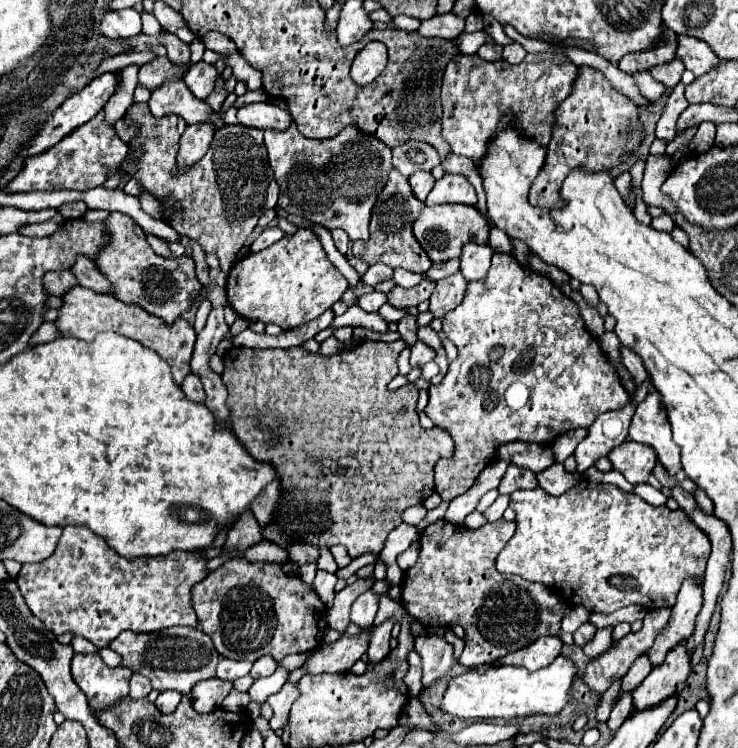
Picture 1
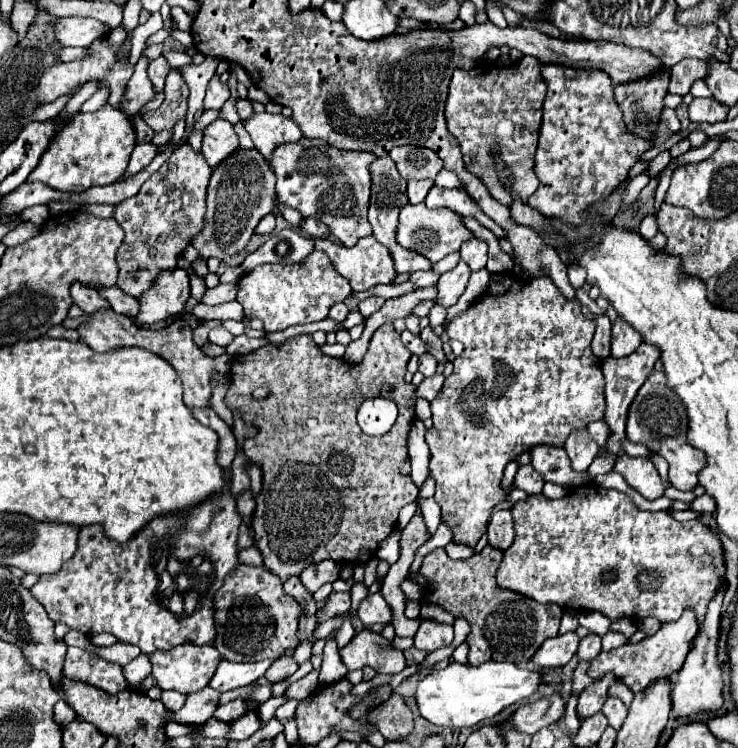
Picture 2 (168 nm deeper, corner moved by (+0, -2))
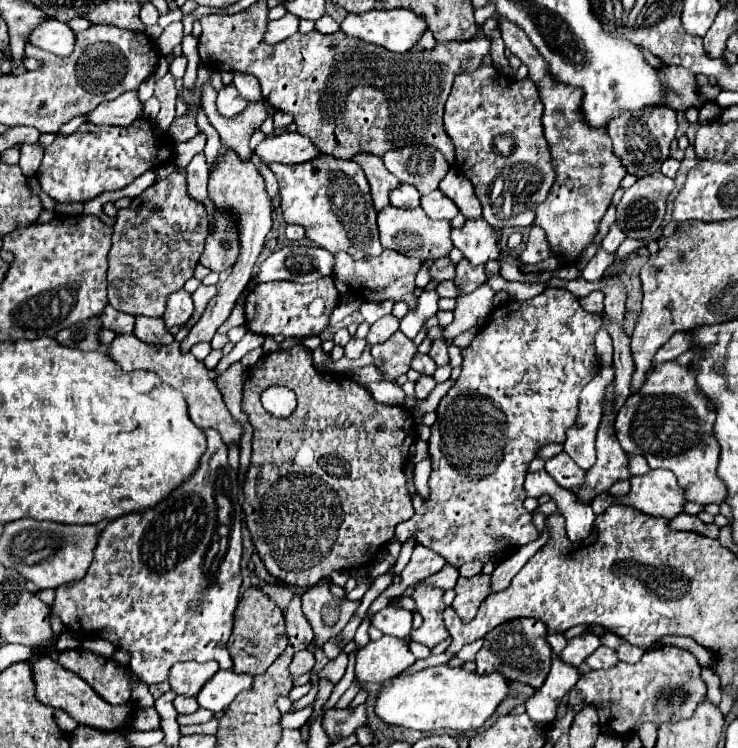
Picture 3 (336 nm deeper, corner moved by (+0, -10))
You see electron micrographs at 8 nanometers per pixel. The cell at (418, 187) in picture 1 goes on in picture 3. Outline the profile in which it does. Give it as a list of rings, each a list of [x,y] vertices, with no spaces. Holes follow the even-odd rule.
[[[399,185],[395,191],[391,191],[391,205],[401,209],[415,209],[421,205],[421,195],[411,185]]]

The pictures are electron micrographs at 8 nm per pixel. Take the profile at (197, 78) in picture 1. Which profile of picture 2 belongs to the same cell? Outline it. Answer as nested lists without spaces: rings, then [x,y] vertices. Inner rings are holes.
[[[215,75],[209,85],[207,85],[207,95],[205,95],[205,109],[221,109],[221,105],[229,99],[229,89],[219,81]]]

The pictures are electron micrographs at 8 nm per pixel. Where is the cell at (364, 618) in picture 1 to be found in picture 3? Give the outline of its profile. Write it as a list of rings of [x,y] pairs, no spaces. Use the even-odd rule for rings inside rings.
[[[385,607],[379,613],[375,613],[371,617],[371,625],[379,631],[383,631],[385,635],[393,635],[393,637],[407,637],[411,631],[411,621],[413,621],[413,613],[405,611],[405,609],[395,609],[395,607]]]

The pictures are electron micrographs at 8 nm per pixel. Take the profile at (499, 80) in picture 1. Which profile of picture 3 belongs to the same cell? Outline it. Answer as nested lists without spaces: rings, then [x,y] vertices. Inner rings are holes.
[[[481,65],[473,75],[459,75],[453,83],[451,95],[445,103],[445,131],[455,143],[455,165],[457,169],[473,183],[475,195],[483,205],[483,219],[491,227],[527,227],[533,225],[535,219],[535,207],[547,197],[555,173],[551,167],[551,155],[549,155],[549,145],[543,137],[543,127],[541,127],[541,113],[543,113],[543,103],[539,99],[535,83],[527,79],[509,79],[507,75],[499,73],[491,65]],[[497,137],[511,137],[513,147],[509,155],[501,155],[495,147]]]

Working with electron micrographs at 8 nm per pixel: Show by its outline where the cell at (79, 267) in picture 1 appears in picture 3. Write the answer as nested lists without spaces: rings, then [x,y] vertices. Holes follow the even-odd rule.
[[[135,315],[135,329],[133,333],[147,341],[147,343],[161,343],[167,345],[173,341],[173,335],[165,331],[163,319],[159,317],[145,317],[145,315]]]

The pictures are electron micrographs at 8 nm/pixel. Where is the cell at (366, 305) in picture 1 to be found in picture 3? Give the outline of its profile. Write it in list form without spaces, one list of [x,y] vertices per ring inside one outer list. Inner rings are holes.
[[[363,301],[359,313],[361,313],[361,317],[363,317],[365,323],[373,325],[383,315],[389,315],[391,309],[393,309],[393,301],[383,301],[383,303],[367,303],[367,301]]]

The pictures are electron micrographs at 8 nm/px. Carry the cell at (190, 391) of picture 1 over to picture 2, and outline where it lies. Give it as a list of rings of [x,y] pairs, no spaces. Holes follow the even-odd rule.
[[[191,409],[191,413],[199,423],[211,427],[219,435],[217,459],[223,471],[227,471],[227,487],[223,487],[223,493],[187,511],[151,519],[131,543],[107,539],[103,527],[81,527],[75,557],[63,563],[59,573],[41,575],[39,583],[31,587],[33,597],[55,623],[63,621],[85,635],[111,633],[117,641],[137,645],[145,655],[169,651],[183,643],[209,645],[215,641],[213,595],[223,585],[225,577],[241,563],[237,559],[237,535],[243,519],[231,495],[231,463],[237,453],[237,443],[233,431],[213,409]],[[169,563],[177,567],[171,575],[167,573]],[[187,591],[197,591],[201,595],[199,607],[191,615],[173,615],[169,611],[171,595],[183,595]]]

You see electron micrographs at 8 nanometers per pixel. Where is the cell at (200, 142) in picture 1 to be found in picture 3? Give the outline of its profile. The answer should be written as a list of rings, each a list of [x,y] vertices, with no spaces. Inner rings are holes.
[[[177,169],[169,177],[147,187],[127,209],[119,209],[113,225],[113,247],[109,255],[109,305],[129,315],[161,317],[169,293],[179,291],[193,277],[207,237],[207,211],[187,193],[187,171]]]

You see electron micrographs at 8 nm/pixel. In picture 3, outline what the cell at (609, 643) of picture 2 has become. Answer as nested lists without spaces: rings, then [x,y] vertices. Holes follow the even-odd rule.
[[[627,641],[617,649],[617,657],[619,657],[619,661],[629,661],[629,663],[637,663],[637,661],[641,659],[643,653],[645,653],[645,651],[643,651],[641,647],[631,645],[631,643],[627,643]]]

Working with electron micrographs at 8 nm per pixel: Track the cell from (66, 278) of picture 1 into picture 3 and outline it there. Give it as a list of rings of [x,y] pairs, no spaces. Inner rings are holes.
[[[107,305],[103,309],[99,319],[101,319],[103,327],[107,327],[107,329],[111,329],[115,333],[133,333],[133,317],[127,315],[127,313],[119,313],[111,305]]]

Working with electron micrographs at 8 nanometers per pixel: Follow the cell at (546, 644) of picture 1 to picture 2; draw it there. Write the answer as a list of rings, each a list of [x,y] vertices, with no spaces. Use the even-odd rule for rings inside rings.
[[[565,633],[565,635],[551,637],[551,639],[547,639],[547,643],[543,643],[539,647],[539,651],[533,655],[531,663],[539,665],[539,667],[563,667],[577,653],[579,641],[581,639],[577,637],[577,633]]]

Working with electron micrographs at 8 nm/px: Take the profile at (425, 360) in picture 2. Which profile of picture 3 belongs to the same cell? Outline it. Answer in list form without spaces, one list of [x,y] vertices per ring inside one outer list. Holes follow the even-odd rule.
[[[421,375],[419,381],[415,383],[415,397],[417,399],[425,399],[433,391],[435,385],[437,385],[437,381],[431,375]]]

